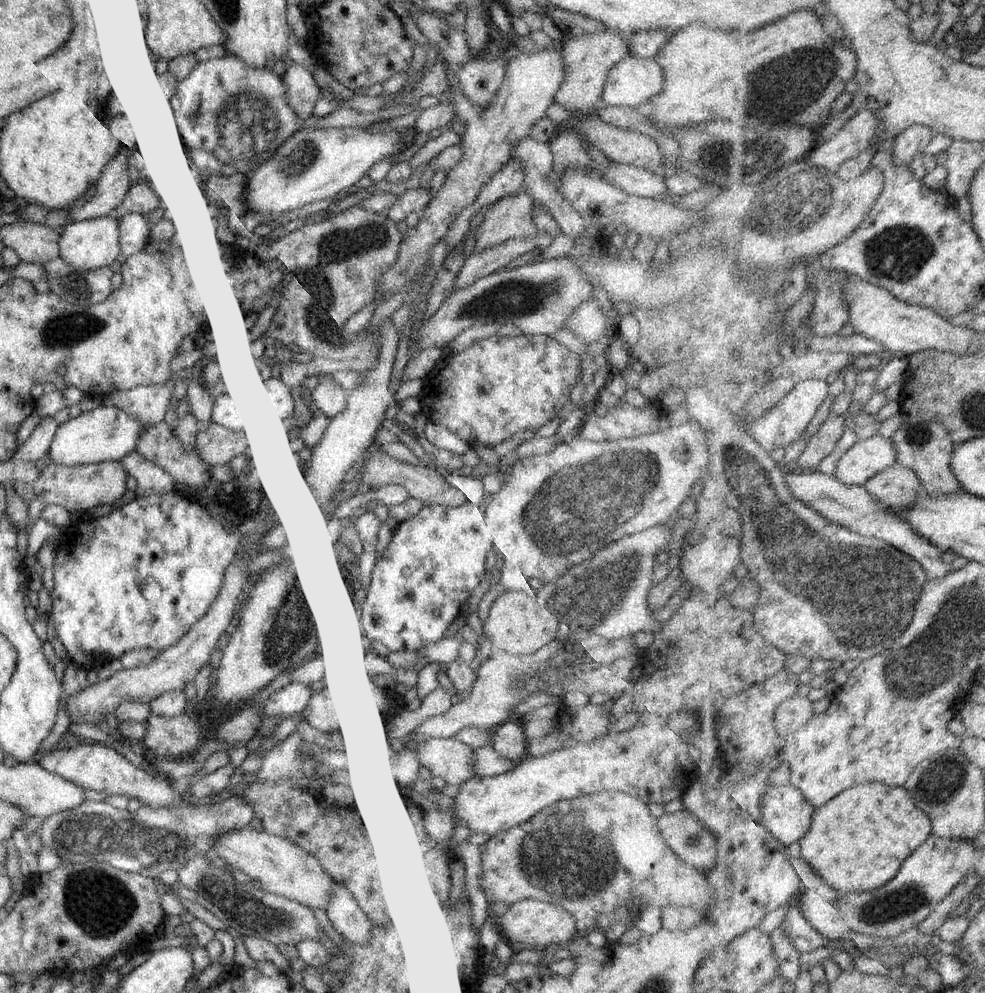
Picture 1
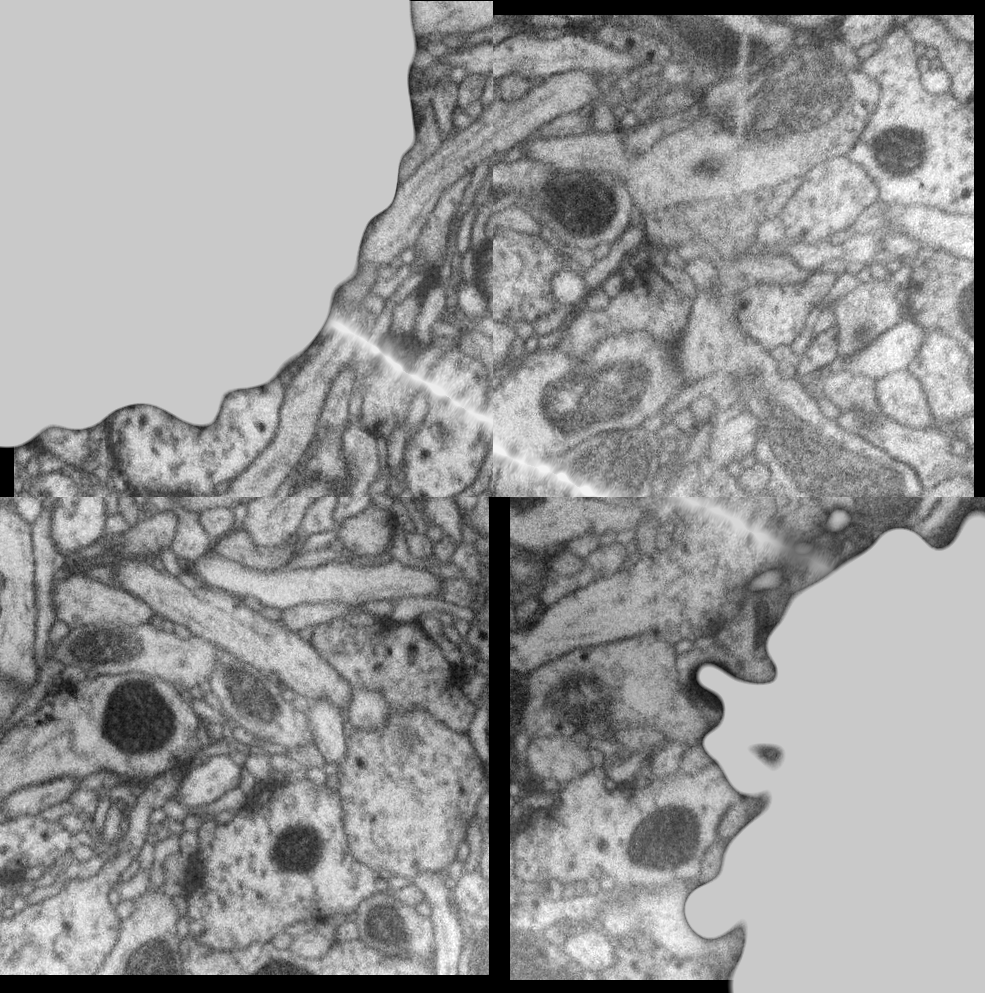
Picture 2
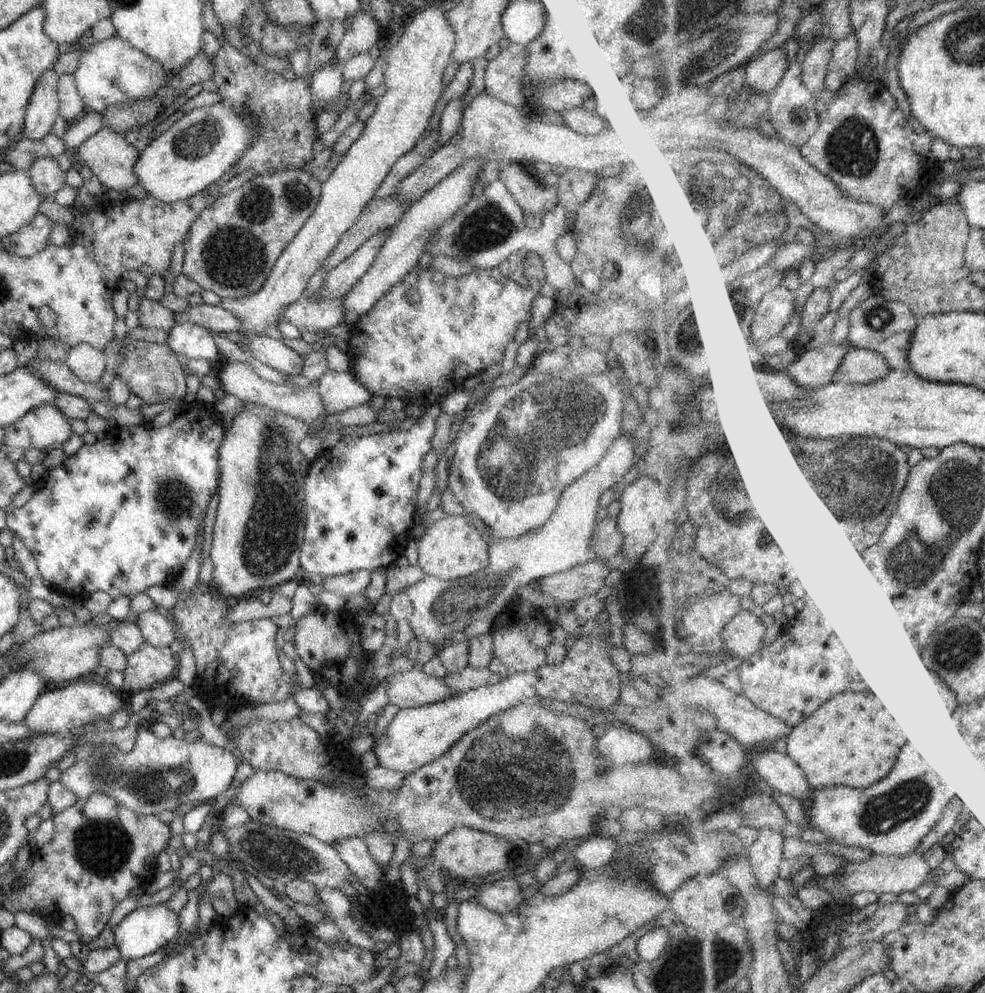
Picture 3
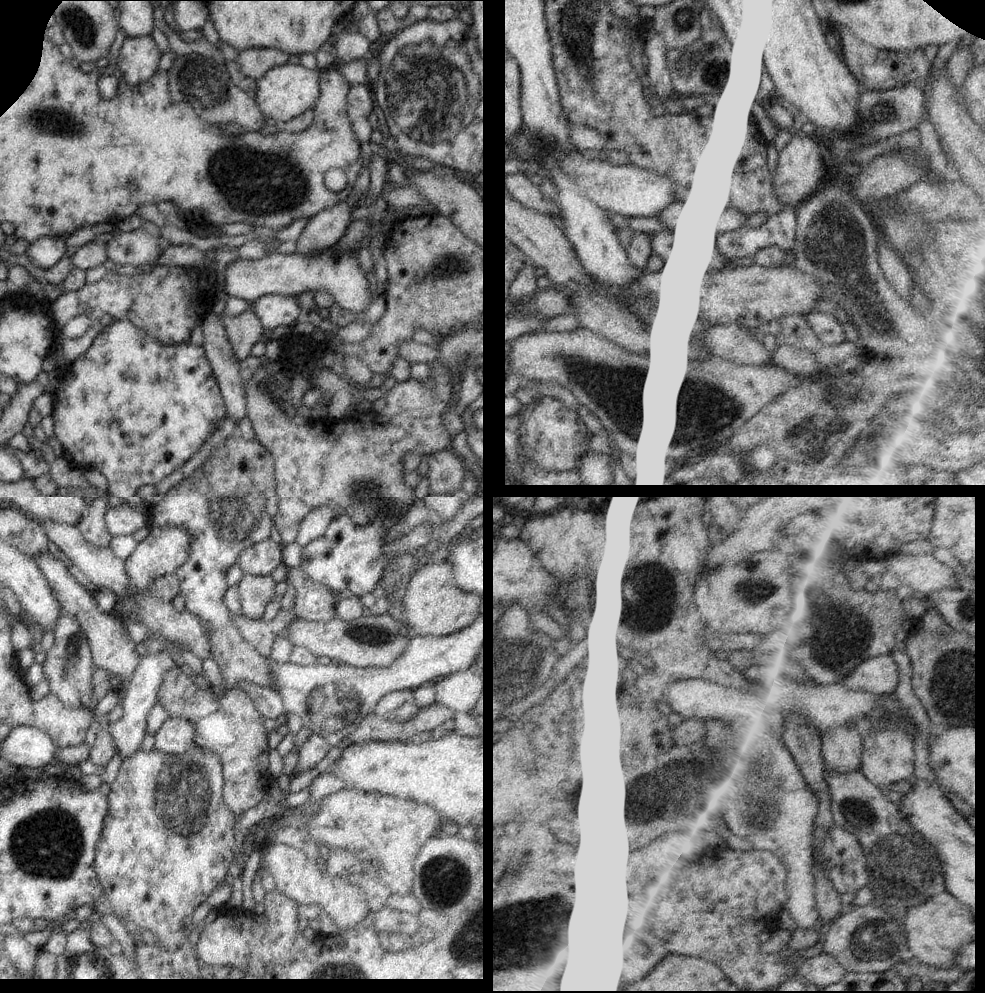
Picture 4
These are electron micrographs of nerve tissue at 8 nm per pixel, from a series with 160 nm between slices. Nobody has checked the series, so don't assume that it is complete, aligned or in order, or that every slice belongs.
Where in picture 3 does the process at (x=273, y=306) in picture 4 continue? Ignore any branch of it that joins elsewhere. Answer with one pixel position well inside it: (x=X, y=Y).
(x=189, y=342)

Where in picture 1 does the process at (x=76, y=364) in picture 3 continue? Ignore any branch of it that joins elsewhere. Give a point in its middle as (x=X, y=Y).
(x=150, y=404)

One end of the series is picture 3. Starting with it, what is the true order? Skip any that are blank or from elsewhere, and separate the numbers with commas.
3, 1, 2, 4

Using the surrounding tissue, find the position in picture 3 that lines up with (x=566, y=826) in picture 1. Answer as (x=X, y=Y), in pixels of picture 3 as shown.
(x=512, y=744)

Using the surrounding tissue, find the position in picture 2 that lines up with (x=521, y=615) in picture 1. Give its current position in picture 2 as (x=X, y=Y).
(x=522, y=482)

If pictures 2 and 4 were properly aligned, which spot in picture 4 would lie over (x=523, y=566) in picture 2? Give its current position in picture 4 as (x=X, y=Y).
(x=342, y=687)

